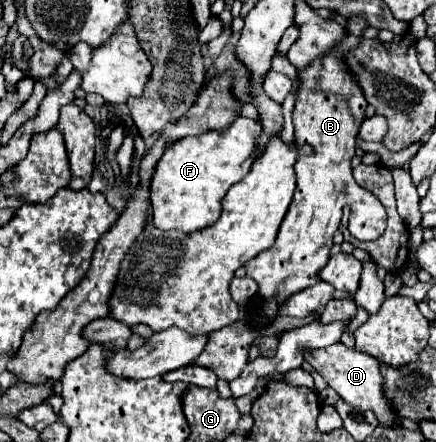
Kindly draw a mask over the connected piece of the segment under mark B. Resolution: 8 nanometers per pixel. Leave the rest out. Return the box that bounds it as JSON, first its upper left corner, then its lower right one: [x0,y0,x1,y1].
[246,16,386,302]

